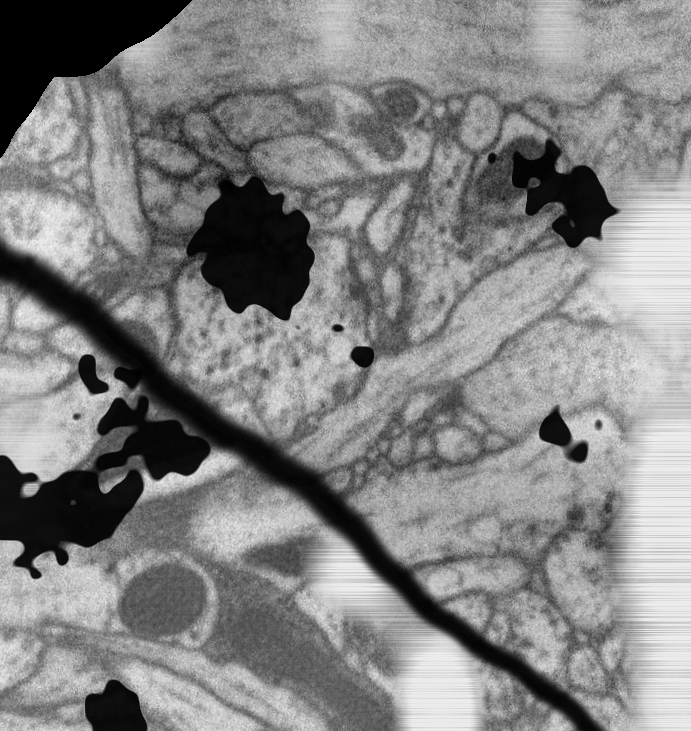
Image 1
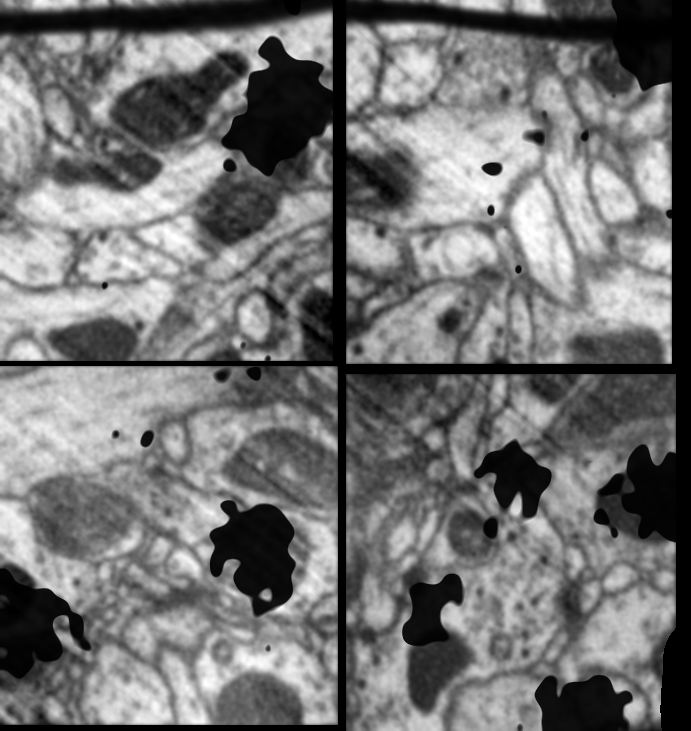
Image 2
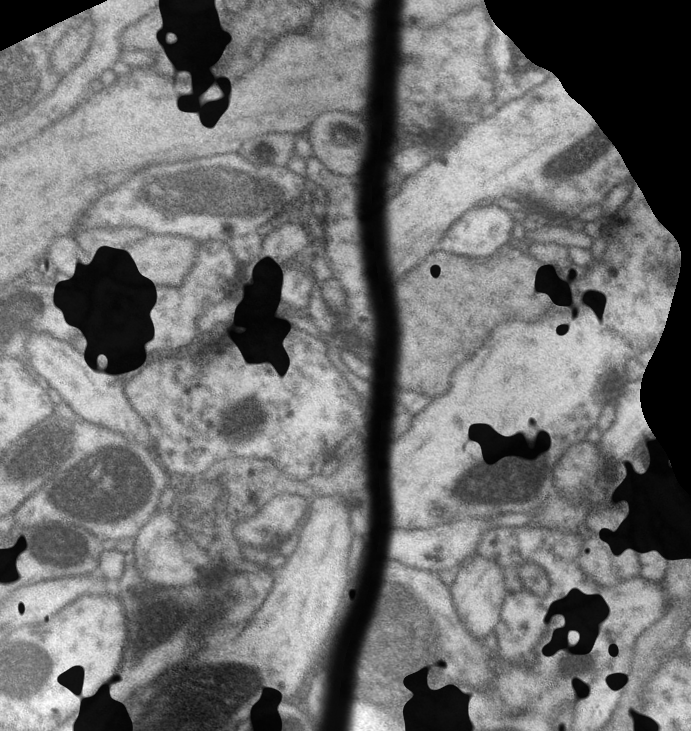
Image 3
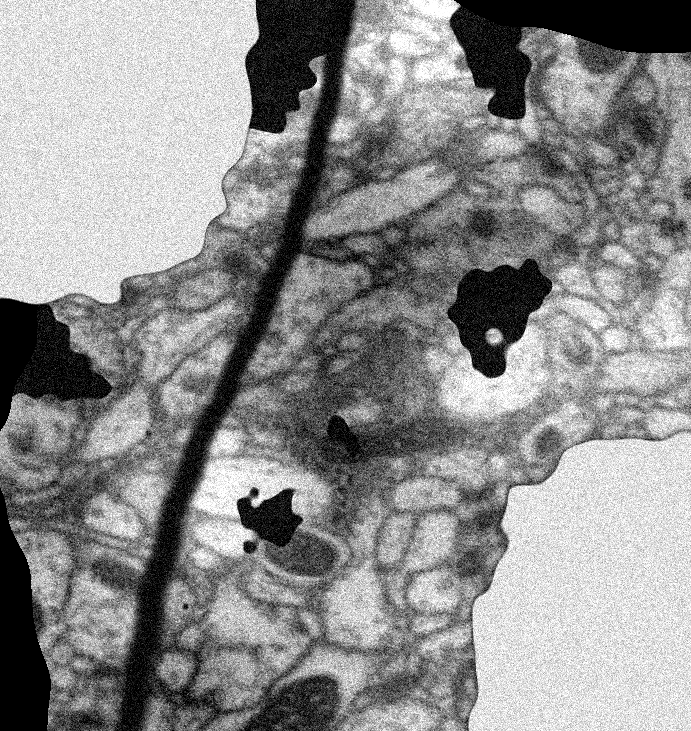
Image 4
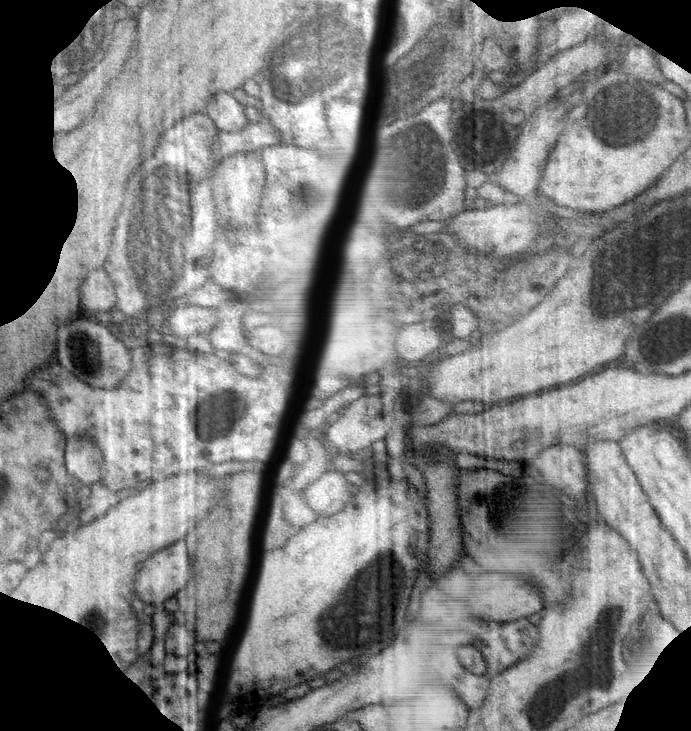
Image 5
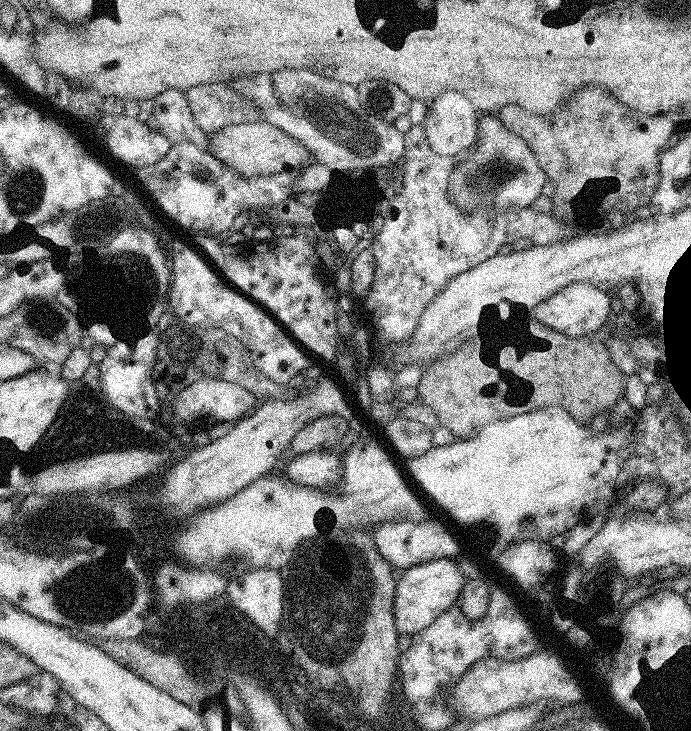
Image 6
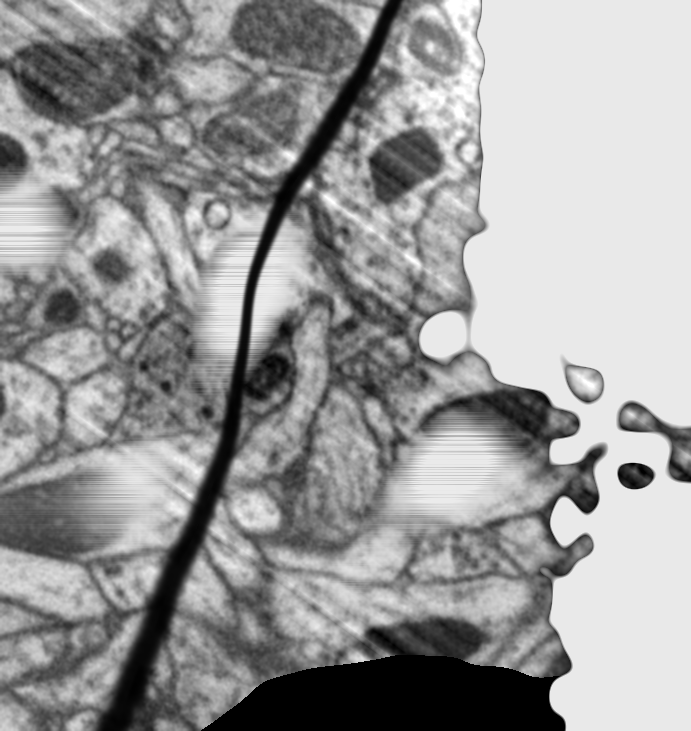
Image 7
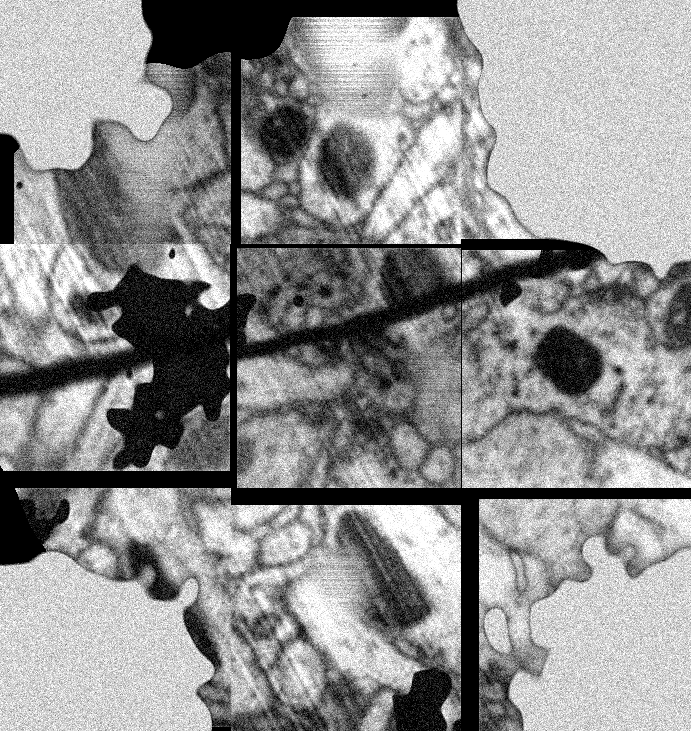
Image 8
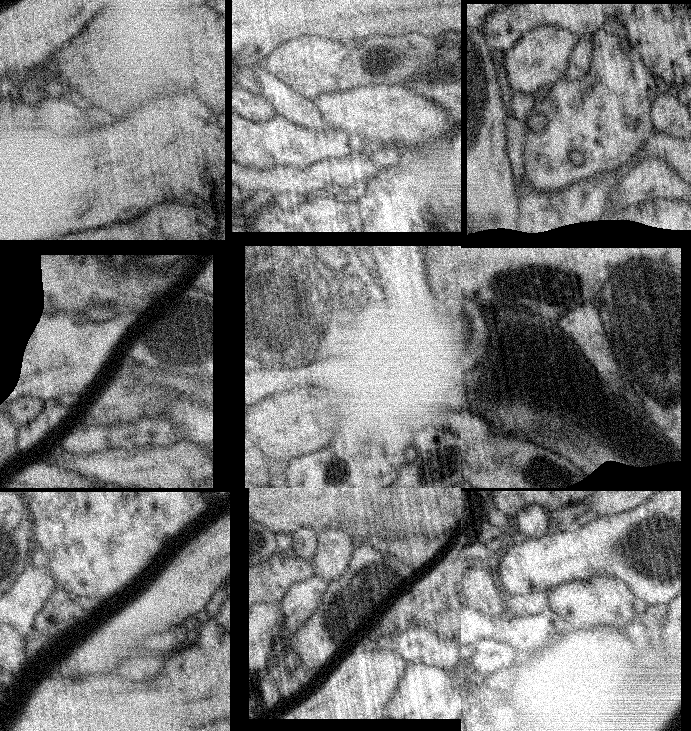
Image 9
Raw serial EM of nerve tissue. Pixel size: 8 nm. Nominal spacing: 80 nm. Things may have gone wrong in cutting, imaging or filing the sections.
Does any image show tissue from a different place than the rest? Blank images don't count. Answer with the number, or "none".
4

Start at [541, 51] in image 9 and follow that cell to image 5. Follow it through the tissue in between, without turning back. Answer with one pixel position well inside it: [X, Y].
[494, 597]

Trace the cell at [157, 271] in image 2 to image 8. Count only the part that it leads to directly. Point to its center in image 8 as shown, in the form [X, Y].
[242, 602]

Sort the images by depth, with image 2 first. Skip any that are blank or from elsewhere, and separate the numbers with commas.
2, 7, 8, 5, 3, 6, 1, 9

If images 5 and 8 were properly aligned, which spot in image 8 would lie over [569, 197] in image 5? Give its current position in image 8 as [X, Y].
[205, 178]

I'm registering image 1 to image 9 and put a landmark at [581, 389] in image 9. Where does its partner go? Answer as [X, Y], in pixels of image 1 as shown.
[314, 666]

